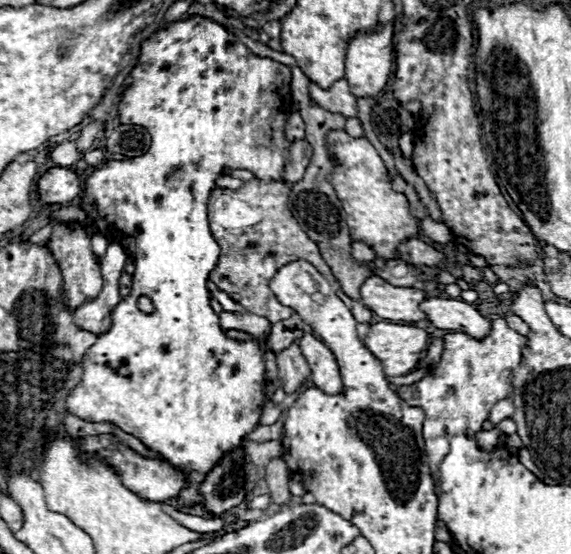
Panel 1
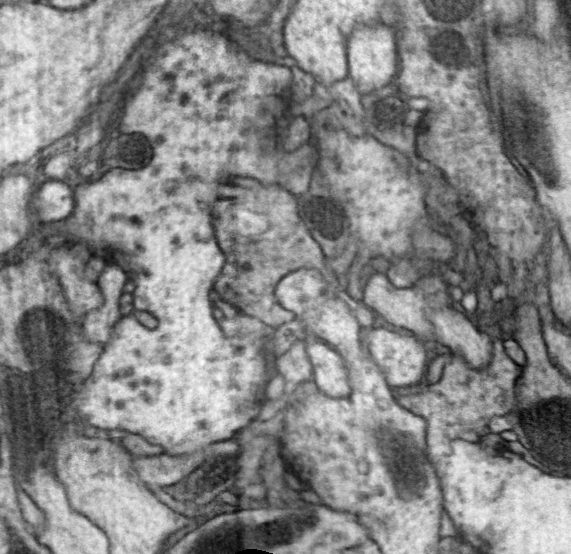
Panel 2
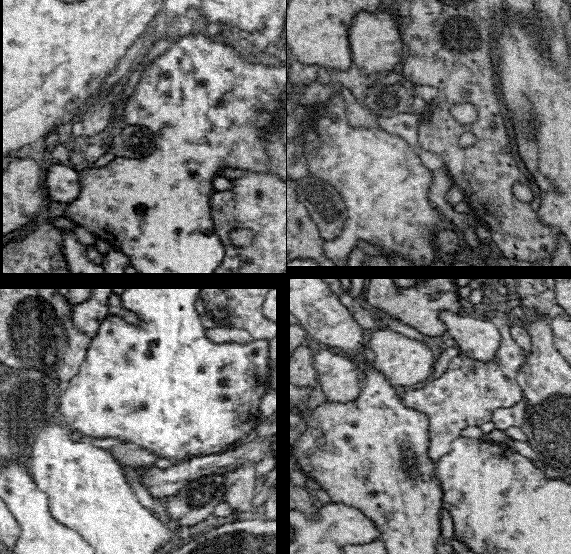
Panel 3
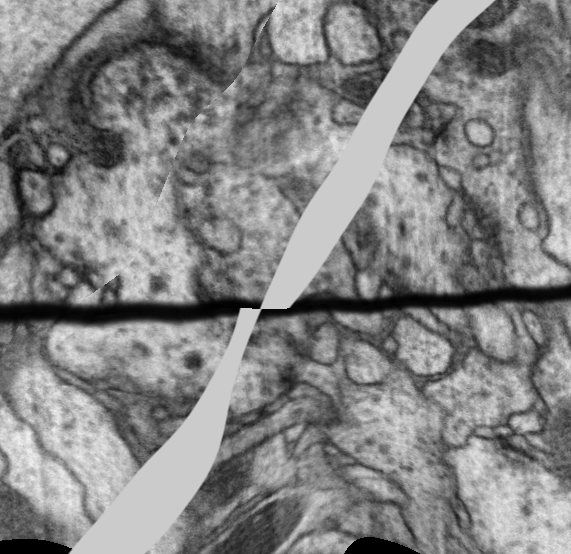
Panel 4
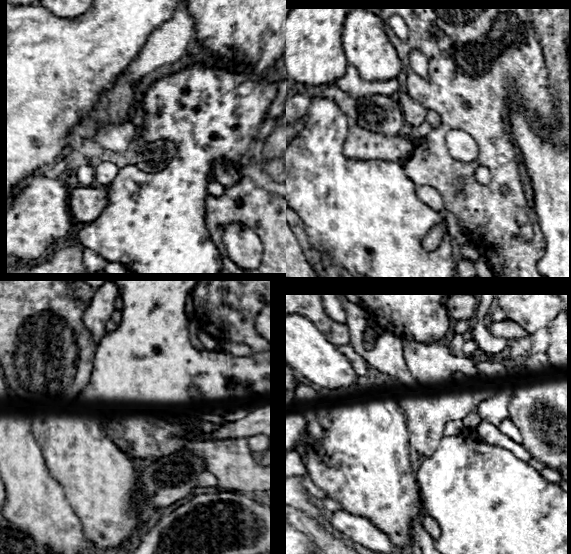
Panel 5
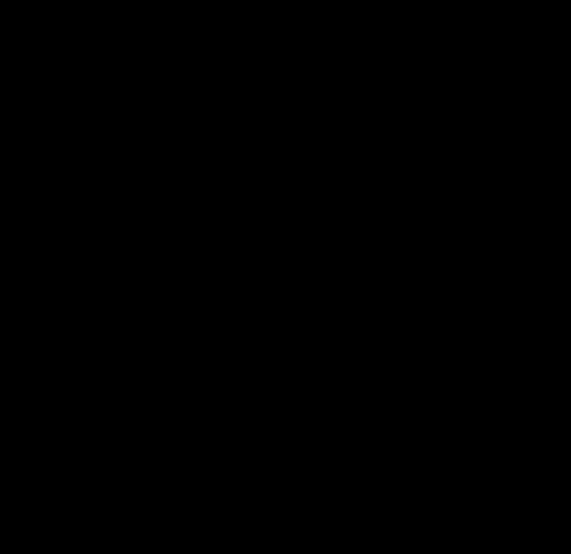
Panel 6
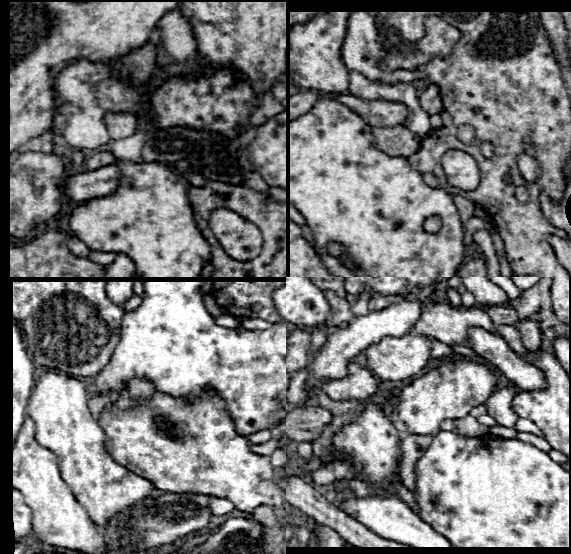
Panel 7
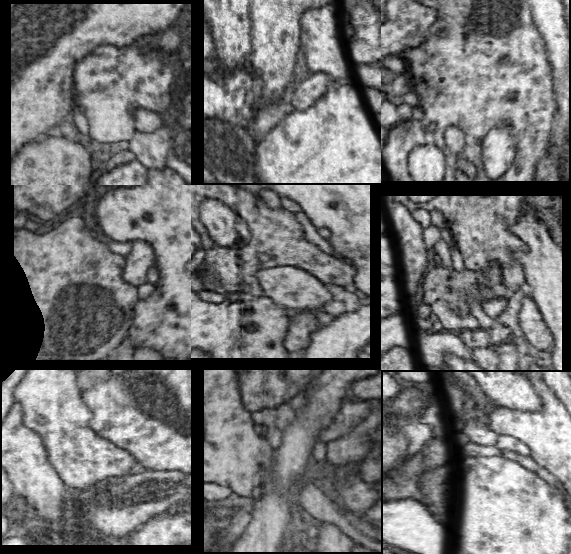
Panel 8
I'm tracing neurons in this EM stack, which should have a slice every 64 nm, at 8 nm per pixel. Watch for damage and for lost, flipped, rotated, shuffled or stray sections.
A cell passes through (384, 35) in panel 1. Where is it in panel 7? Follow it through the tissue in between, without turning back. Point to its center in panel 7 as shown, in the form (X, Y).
(363, 51)

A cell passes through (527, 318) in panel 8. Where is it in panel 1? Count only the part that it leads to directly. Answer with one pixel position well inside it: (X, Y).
(568, 285)

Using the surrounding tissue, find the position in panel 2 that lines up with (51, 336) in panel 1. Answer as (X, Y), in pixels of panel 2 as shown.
(60, 352)

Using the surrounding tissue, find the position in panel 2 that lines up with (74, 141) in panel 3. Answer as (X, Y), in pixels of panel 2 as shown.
(69, 155)

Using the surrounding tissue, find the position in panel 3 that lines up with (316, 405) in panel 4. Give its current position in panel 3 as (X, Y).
(296, 432)

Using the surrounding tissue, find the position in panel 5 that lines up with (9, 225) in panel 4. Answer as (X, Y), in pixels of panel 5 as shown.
(57, 233)

